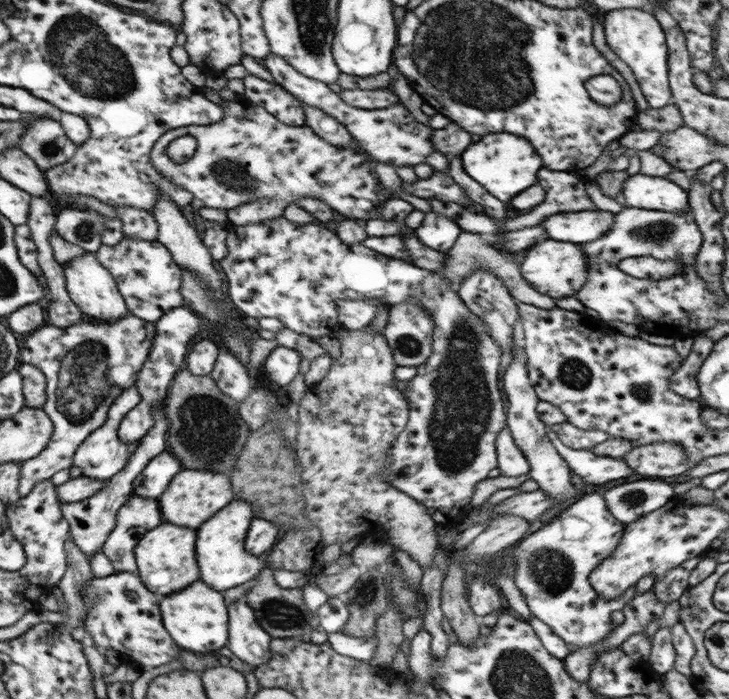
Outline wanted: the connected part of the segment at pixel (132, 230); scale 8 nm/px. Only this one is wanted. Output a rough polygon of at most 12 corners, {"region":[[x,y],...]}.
{"region":[[116,207],[123,233],[157,240],[158,223],[143,208]]}

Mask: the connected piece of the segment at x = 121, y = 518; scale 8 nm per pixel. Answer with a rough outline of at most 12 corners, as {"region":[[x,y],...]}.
{"region":[[132,494],[102,550],[116,573],[137,573],[135,546],[161,525],[158,502]]}

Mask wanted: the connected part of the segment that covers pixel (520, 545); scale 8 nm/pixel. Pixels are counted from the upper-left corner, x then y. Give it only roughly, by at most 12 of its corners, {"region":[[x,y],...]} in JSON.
{"region":[[577,497],[512,548],[531,614],[566,644],[601,643],[614,600],[592,588],[625,528]]}

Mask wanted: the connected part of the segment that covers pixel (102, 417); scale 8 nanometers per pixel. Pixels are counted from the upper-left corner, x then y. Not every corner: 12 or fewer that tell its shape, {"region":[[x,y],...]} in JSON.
{"region":[[154,323],[47,324],[22,362],[47,380],[53,435],[21,497],[72,467],[145,366]]}

